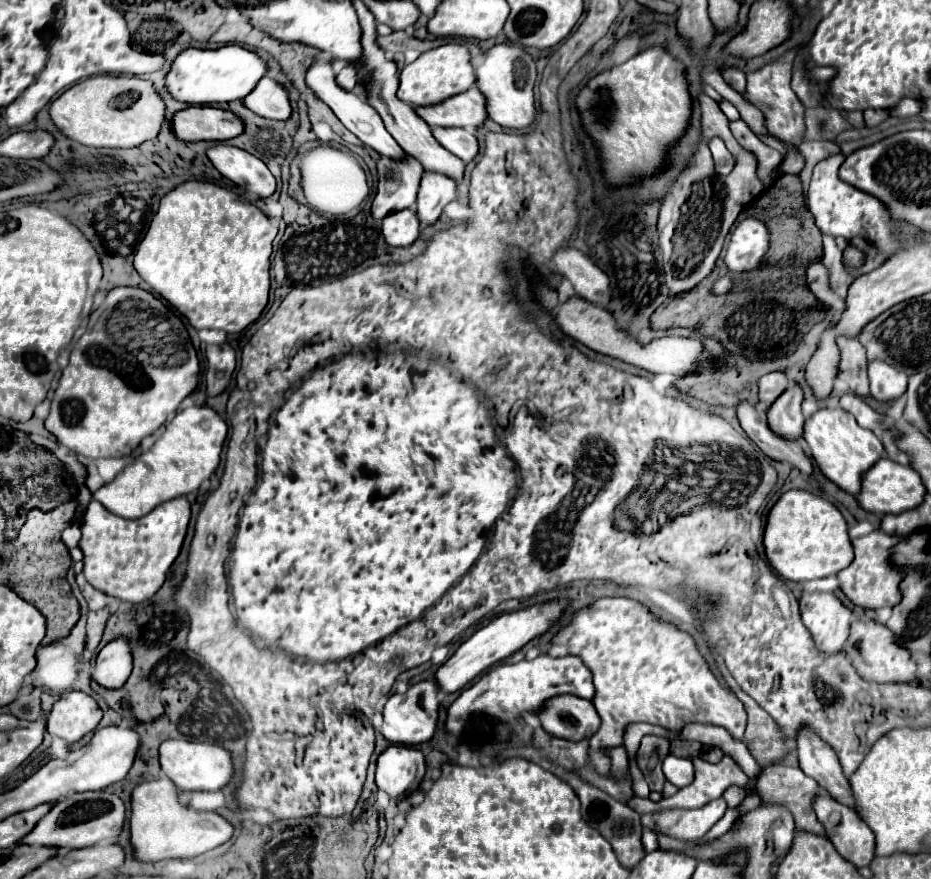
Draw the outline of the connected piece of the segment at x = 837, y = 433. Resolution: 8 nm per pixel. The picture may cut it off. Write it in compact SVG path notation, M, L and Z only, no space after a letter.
M819 408L811 418L805 420L803 438L809 444L811 458L815 460L819 472L849 494L859 490L859 476L883 456L883 444L877 434L861 428L857 420L843 408Z

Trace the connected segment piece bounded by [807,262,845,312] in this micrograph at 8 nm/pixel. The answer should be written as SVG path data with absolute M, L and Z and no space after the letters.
M823 262L809 264L809 268L807 268L807 286L813 292L813 296L819 302L823 302L825 306L829 306L829 308L833 308L837 312L843 312L845 310L845 300L839 298L833 292L831 282L829 282L829 270L825 268Z

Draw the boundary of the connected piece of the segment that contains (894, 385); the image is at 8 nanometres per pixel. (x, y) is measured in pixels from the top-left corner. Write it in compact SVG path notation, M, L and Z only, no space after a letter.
M883 360L869 362L869 382L871 382L871 396L879 402L893 402L907 390L907 374L895 370Z

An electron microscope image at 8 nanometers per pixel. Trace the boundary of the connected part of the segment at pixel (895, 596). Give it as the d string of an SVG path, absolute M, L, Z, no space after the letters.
M873 530L871 534L867 536L861 536L861 538L855 538L853 540L853 550L855 550L855 560L837 574L839 578L839 584L841 584L841 590L843 594L855 604L855 606L861 606L861 608L881 608L881 606L895 606L901 596L899 596L899 580L901 580L901 574L895 572L887 558L889 558L889 552L891 548L899 542L901 538L897 536L887 536L885 532L881 530Z

